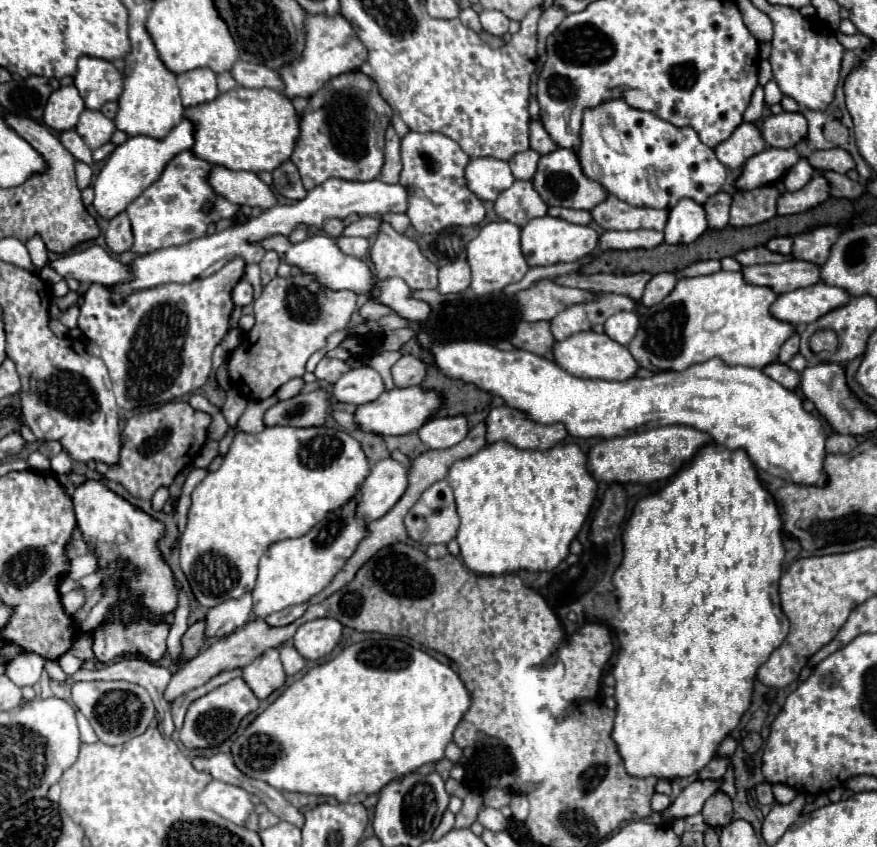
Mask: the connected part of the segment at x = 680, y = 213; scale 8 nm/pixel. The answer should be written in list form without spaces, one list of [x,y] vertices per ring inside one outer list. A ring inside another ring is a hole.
[[[680,199],[680,203],[670,209],[664,237],[666,243],[692,243],[706,229],[708,221],[704,207],[692,199]]]

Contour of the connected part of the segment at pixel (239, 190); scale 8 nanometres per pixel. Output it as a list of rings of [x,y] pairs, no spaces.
[[[214,167],[210,173],[210,185],[218,195],[226,197],[236,205],[260,207],[264,211],[278,203],[272,189],[266,183],[262,183],[256,173],[250,171]]]

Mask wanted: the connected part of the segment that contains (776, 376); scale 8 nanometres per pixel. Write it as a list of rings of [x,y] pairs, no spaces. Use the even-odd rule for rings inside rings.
[[[772,363],[772,365],[766,365],[762,369],[770,379],[774,379],[776,383],[780,383],[782,387],[790,389],[790,391],[796,391],[796,387],[800,385],[800,375],[792,369],[788,369],[786,365],[782,363]]]

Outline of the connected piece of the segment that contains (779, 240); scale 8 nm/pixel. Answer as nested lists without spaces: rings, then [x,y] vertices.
[[[772,237],[768,243],[766,243],[766,247],[770,249],[770,251],[776,251],[776,253],[790,253],[792,251],[792,237]]]

